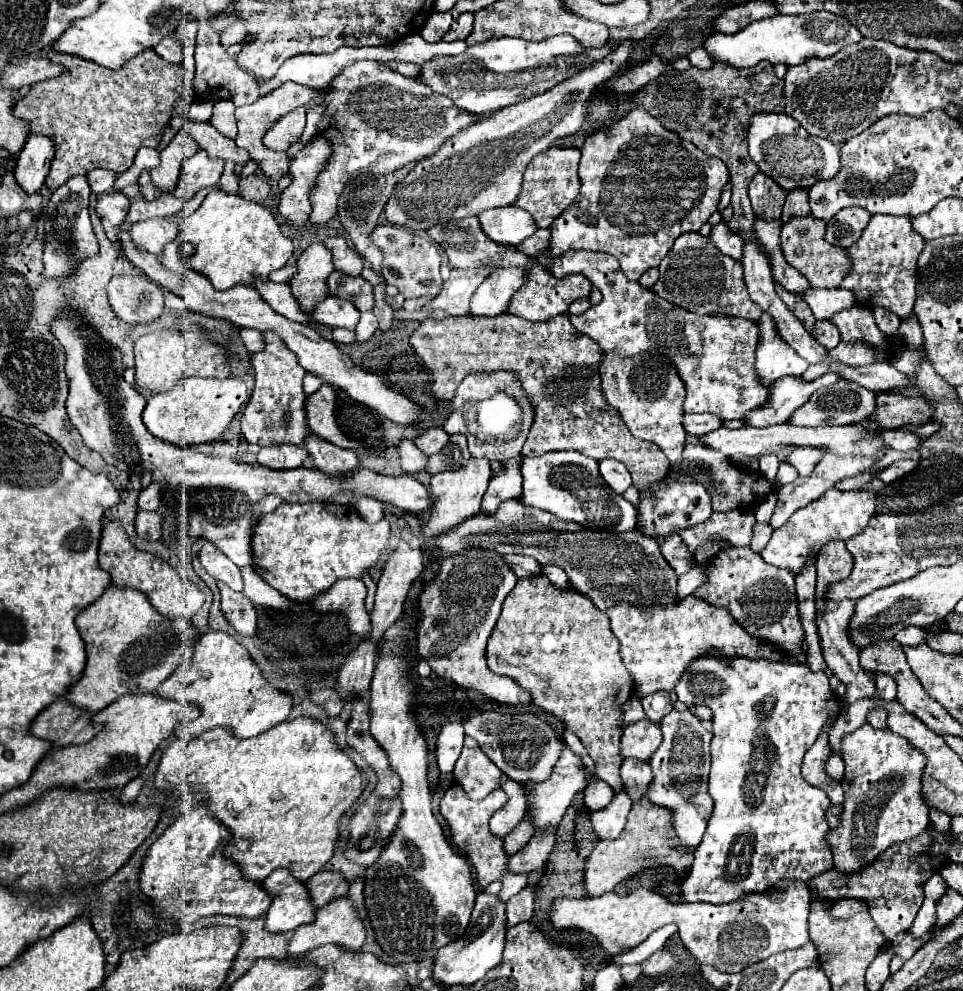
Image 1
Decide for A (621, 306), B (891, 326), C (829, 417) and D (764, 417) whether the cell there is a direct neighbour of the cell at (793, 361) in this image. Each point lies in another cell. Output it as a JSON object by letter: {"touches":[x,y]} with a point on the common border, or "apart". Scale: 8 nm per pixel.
{"A":{"touches":[754,358]},"B":"apart","C":"apart","D":{"touches":[784,376]}}

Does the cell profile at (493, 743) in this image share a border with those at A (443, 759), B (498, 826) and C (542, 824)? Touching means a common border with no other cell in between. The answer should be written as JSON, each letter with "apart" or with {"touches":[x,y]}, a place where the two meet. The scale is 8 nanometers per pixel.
{"A":{"touches":[463,727]},"B":{"touches":[513,779]},"C":{"touches":[549,773]}}

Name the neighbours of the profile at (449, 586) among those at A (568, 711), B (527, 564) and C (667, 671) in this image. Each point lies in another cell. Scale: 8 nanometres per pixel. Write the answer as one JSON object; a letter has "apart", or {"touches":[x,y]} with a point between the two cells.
{"A":{"touches":[486,646]},"B":{"touches":[509,567]},"C":{"touches":[473,548]}}

